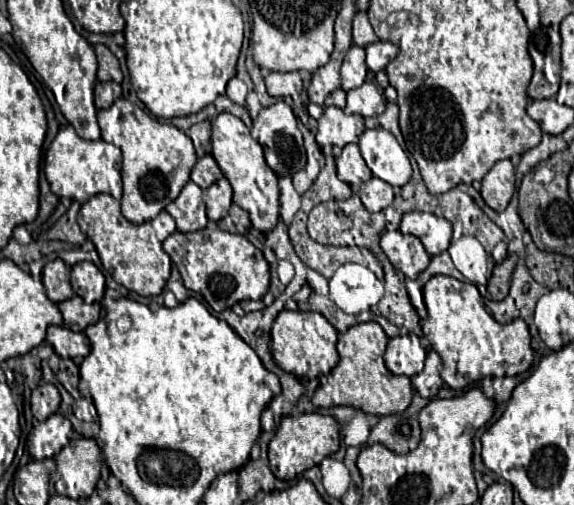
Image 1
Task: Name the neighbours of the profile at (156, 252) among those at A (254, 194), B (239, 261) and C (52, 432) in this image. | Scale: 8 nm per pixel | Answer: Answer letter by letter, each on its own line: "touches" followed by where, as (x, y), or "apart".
A: apart
B: touches (165, 251)
C: apart

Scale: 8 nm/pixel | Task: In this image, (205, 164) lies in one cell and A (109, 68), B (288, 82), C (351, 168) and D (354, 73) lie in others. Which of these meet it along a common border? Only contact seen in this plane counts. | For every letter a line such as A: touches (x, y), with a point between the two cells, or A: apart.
A: apart
B: apart
C: apart
D: apart

